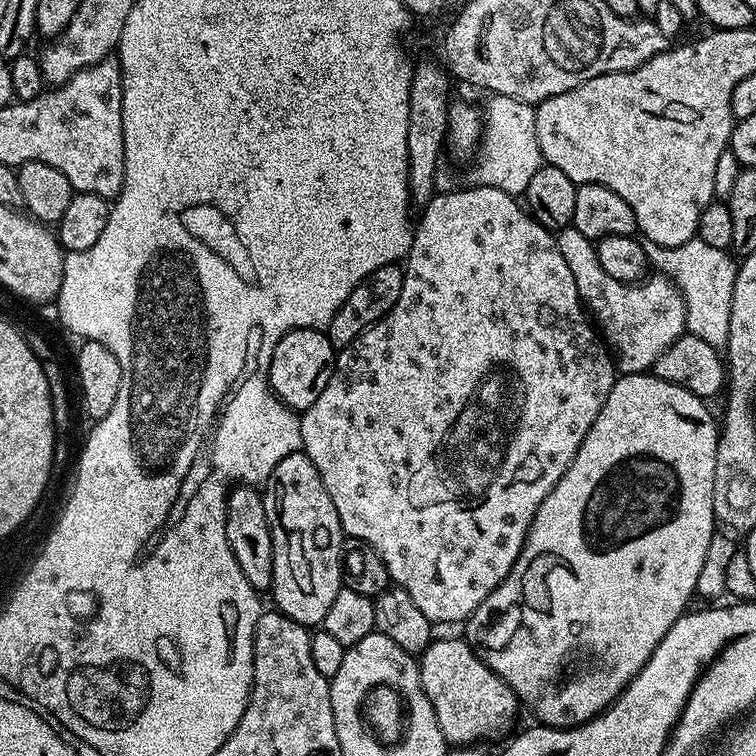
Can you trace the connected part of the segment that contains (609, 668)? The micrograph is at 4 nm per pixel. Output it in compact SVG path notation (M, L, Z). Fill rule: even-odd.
M629 372L617 375L606 402L602 402L598 418L594 418L594 426L590 426L582 446L578 446L578 454L574 454L566 474L562 474L554 490L546 494L542 506L538 506L538 514L534 514L534 522L510 574L480 603L478 610L474 610L463 625L463 635L474 654L478 654L478 658L482 658L482 662L486 662L486 666L490 666L490 670L494 670L494 674L498 674L498 678L502 678L502 682L514 690L517 701L523 707L525 704L545 728L579 728L607 710L642 670L642 666L646 666L658 642L666 638L666 630L678 622L678 618L691 605L688 603L697 595L698 574L701 573L712 535L718 528L712 495L720 433L717 417L715 420L704 404L707 403L689 388L666 382L654 374Z

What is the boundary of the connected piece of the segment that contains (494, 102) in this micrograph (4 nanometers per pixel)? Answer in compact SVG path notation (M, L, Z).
M495 94L489 95L488 109L483 109L484 139L482 151L475 161L476 169L472 176L477 185L486 188L497 188L519 197L520 186L518 182L530 182L530 178L522 176L530 164L530 140L528 140L528 122L536 120L536 109L531 104L523 104L514 98L506 98Z

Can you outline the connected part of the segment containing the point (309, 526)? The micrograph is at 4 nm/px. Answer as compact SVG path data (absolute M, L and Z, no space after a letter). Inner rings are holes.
M303 451L282 458L282 462L274 466L270 478L263 485L262 495L274 542L274 578L270 597L276 603L273 604L275 611L305 626L323 625L326 610L330 610L330 605L342 587L340 555L346 547L346 537L338 518L338 510L334 510L334 502L330 502L330 494L326 494L326 486L322 486L322 478L314 462L310 462Z

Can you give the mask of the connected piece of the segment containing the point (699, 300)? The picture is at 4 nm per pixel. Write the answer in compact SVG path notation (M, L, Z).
M640 236L639 242L649 265L671 280L683 294L686 330L716 349L723 349L729 337L730 305L738 267L735 257L727 249L707 245L698 236L676 247L661 247L645 236Z

